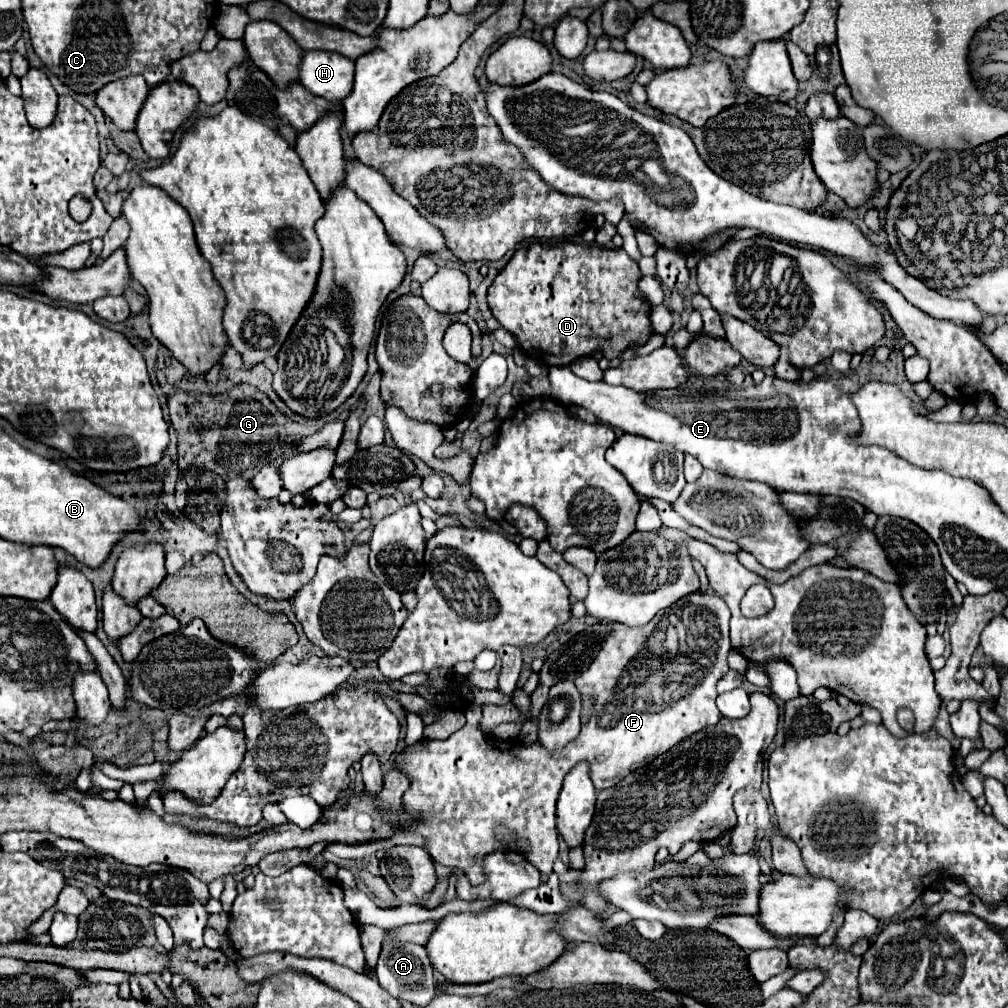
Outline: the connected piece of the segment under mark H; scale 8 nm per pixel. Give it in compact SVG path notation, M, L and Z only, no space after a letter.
M305 52L299 64L299 84L325 100L343 100L353 88L353 64L335 52Z

